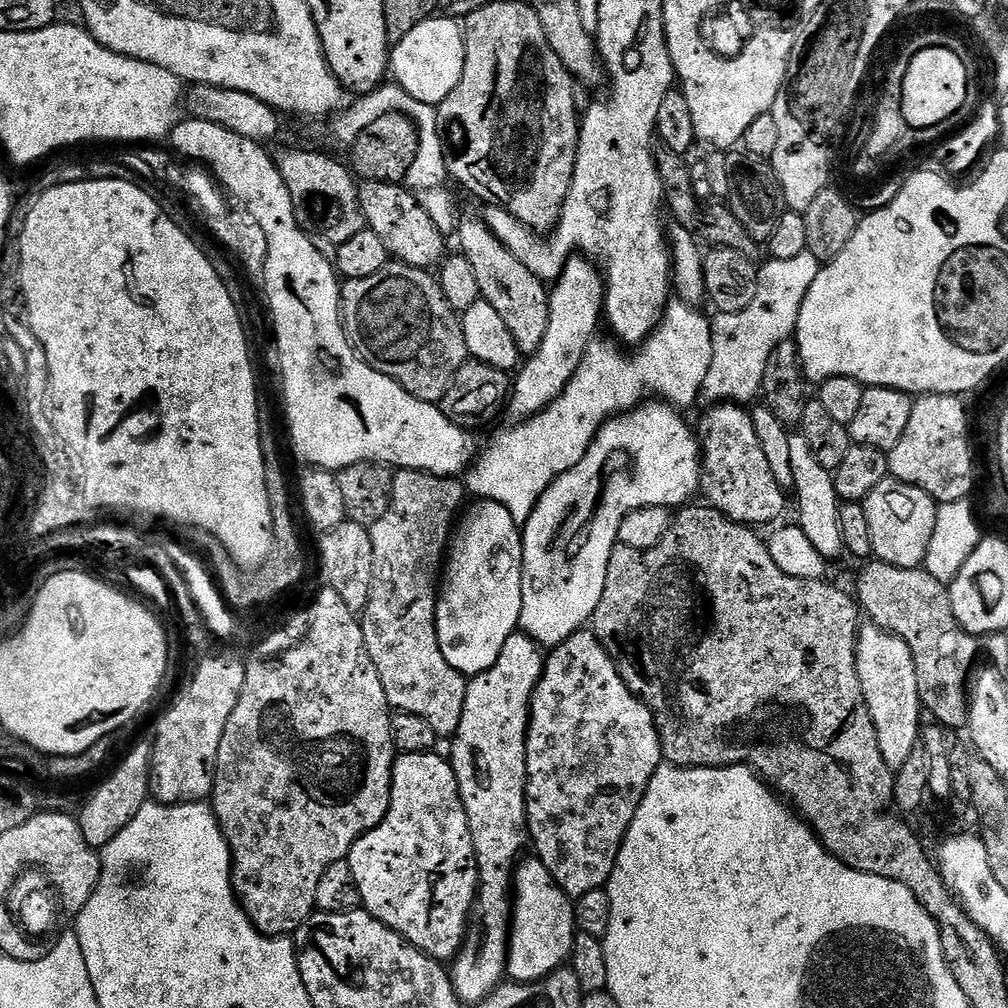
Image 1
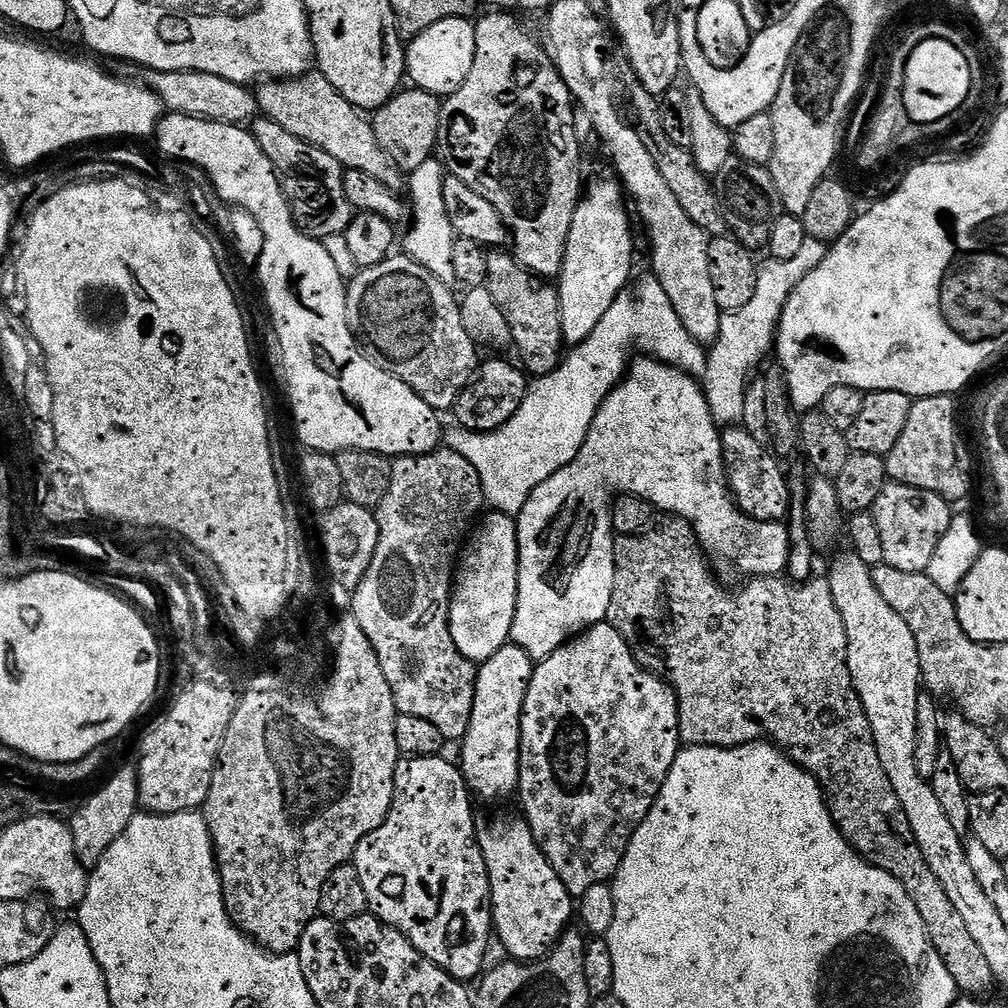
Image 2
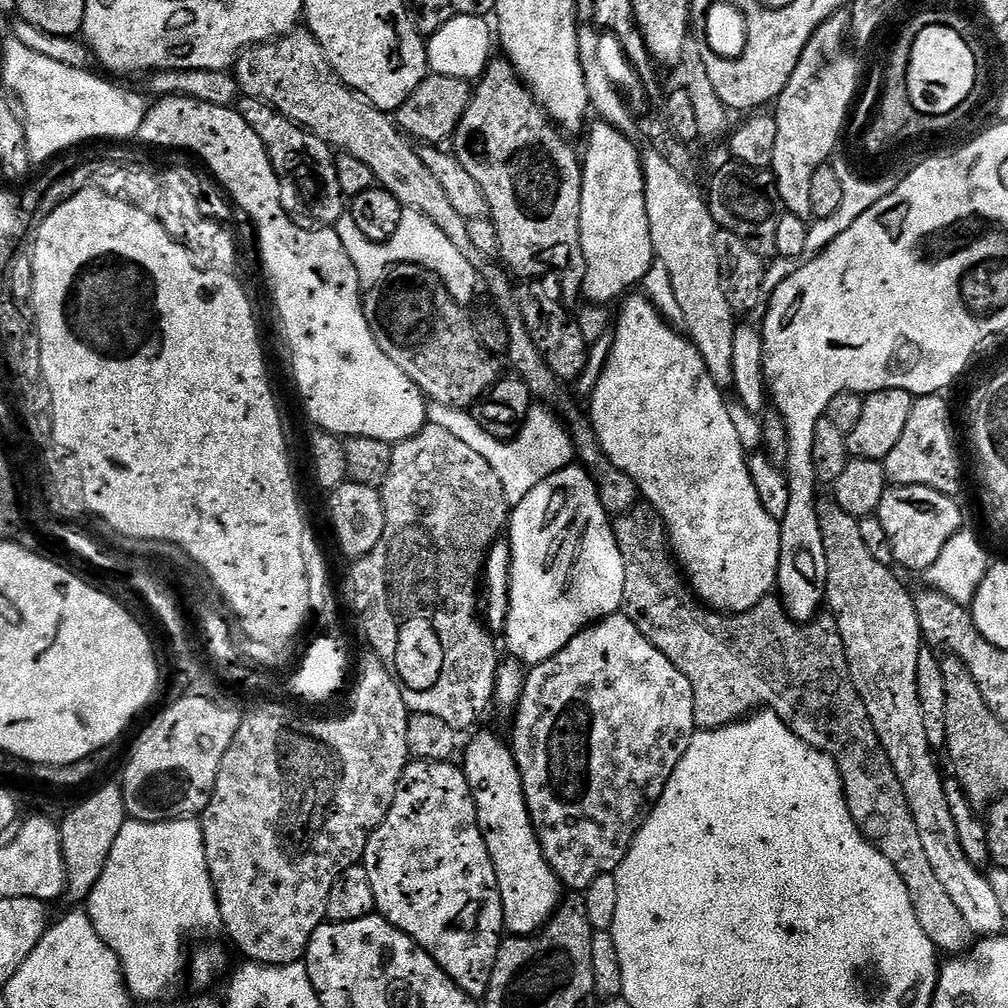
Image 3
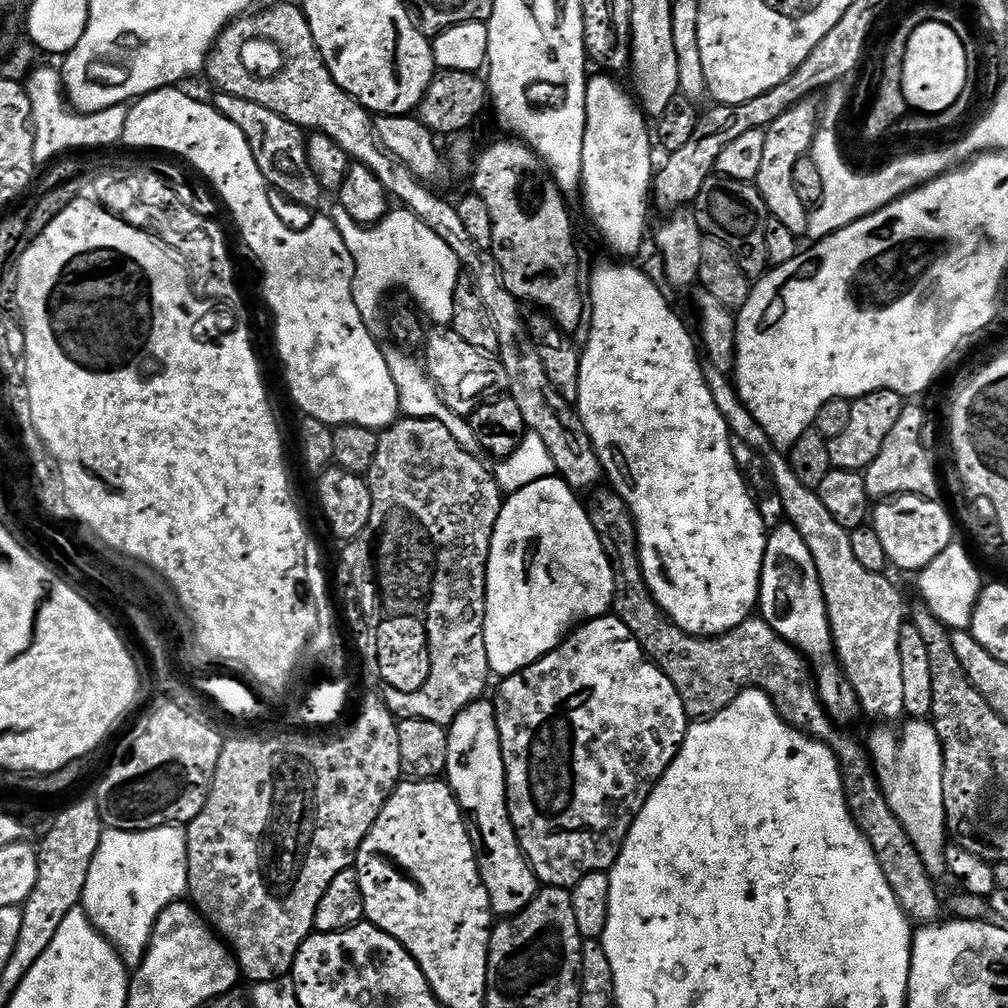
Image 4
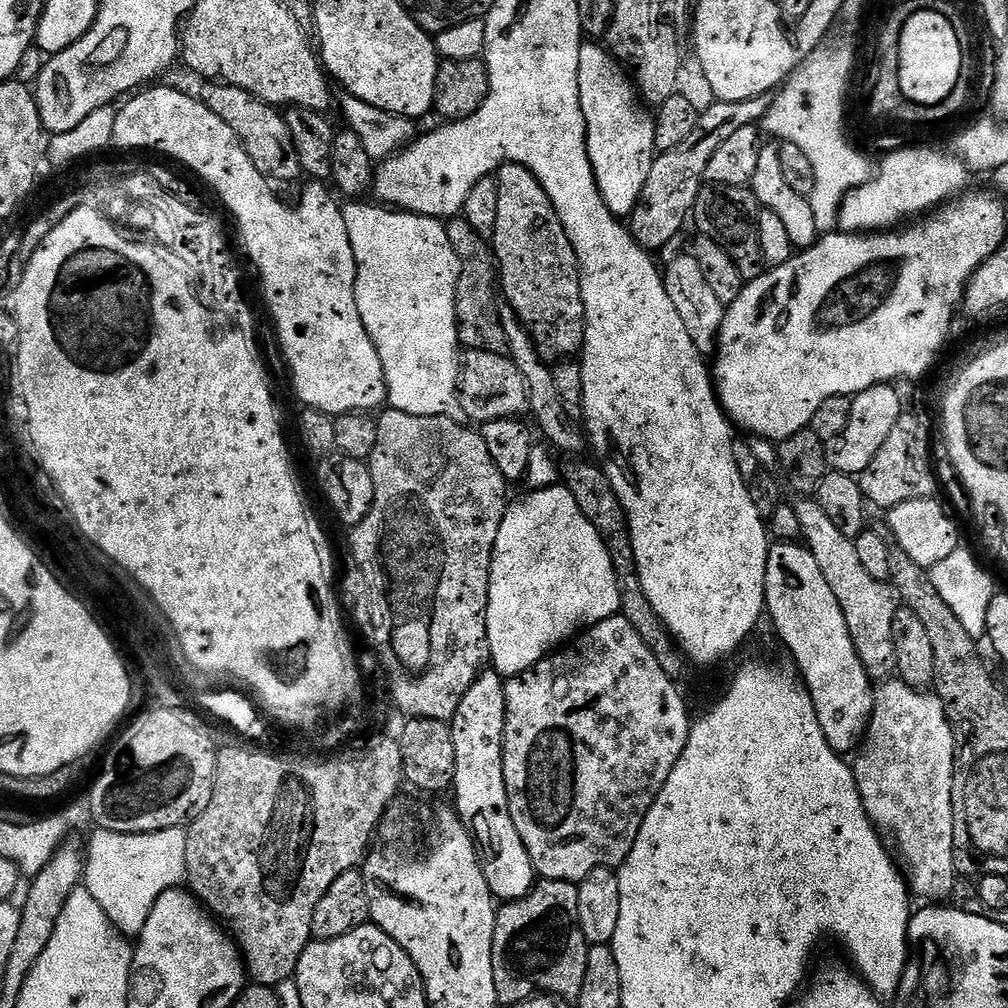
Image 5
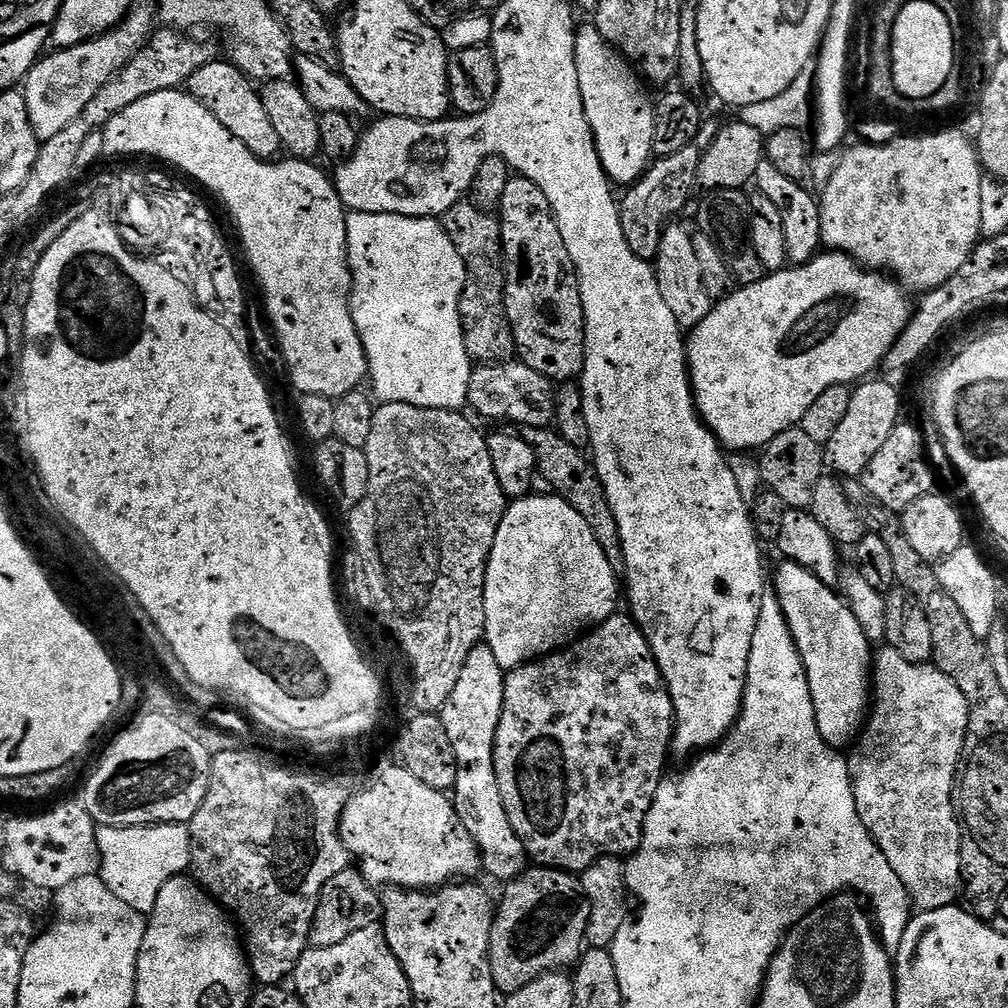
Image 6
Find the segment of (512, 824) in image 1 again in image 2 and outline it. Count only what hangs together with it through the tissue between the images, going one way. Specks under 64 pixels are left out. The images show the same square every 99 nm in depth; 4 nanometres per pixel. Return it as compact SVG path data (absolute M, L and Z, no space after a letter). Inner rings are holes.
M506 643L498 654L479 665L474 690L474 710L470 714L470 726L459 745L458 767L464 774L464 781L477 797L484 800L504 800L517 791L520 782L520 720L524 717L524 703L528 684L532 680L534 661L514 643Z

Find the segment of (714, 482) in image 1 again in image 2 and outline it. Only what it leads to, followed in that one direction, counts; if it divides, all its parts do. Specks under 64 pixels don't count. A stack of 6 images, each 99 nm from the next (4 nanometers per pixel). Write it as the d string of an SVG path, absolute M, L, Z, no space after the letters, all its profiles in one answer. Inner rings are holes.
M743 426L725 427L722 439L728 490L740 511L752 520L783 521L792 506L792 493L788 491L788 476L780 469L781 461L765 445L765 449L760 445L761 437L751 436Z

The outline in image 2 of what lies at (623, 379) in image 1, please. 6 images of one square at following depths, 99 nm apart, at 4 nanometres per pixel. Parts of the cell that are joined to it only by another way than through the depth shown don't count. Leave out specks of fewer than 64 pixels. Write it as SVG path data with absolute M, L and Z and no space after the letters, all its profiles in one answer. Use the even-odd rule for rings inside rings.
M645 274L640 281L638 280L631 285L630 290L620 293L614 306L610 306L610 310L602 314L598 326L594 326L594 331L581 344L571 345L570 351L561 359L560 365L553 372L545 376L537 376L529 383L522 398L522 406L518 406L510 422L506 422L501 428L495 428L493 432L471 432L469 428L452 426L449 432L447 429L443 433L443 443L452 451L462 454L462 458L466 458L470 466L478 470L478 478L482 482L484 498L489 509L513 518L519 517L530 494L535 492L538 486L542 486L546 478L558 474L558 470L574 462L578 450L582 450L586 442L586 434L590 434L590 426L602 402L606 402L608 395L623 380L630 357L633 355L631 352L635 348L638 350L637 353L680 368L689 376L697 378L703 376L708 358L705 345L692 338L690 330L682 326L682 318L674 314L674 306L670 306L670 297L666 294L666 290L662 290L662 282L658 282L656 276Z

